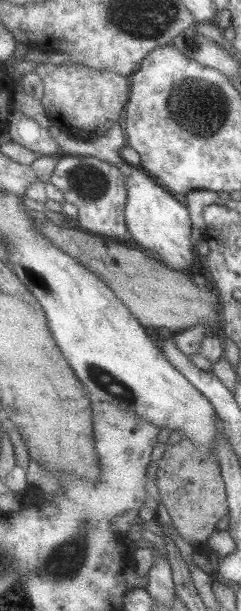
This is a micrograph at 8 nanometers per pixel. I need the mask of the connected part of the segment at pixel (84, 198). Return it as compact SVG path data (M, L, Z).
M61 154L48 182L62 192L66 202L76 207L77 228L108 239L114 238L118 241L130 239L123 216L127 187L124 185L122 173L114 173L114 167L96 165L94 157Z

